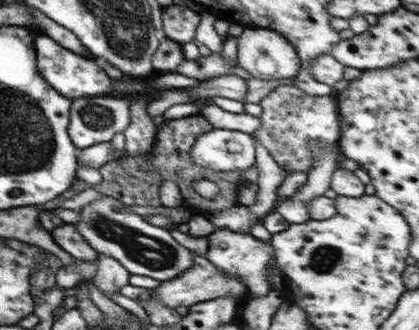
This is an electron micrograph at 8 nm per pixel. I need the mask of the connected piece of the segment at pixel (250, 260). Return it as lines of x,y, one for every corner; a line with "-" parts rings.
216,229
214,233
208,234
207,238
208,251
205,257
220,269
220,272
240,278
248,286
248,290
258,297
264,297
272,290
266,277
268,261
275,255
271,243
266,244
252,234
238,233
229,229

